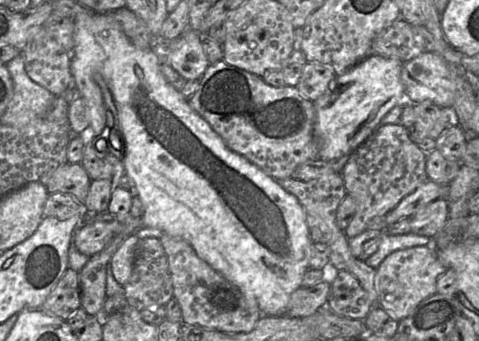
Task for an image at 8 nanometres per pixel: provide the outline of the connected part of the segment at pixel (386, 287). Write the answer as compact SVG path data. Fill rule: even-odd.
M433 245L396 250L384 258L375 269L377 304L394 320L404 319L421 301L436 294L437 278L447 268L439 260Z

